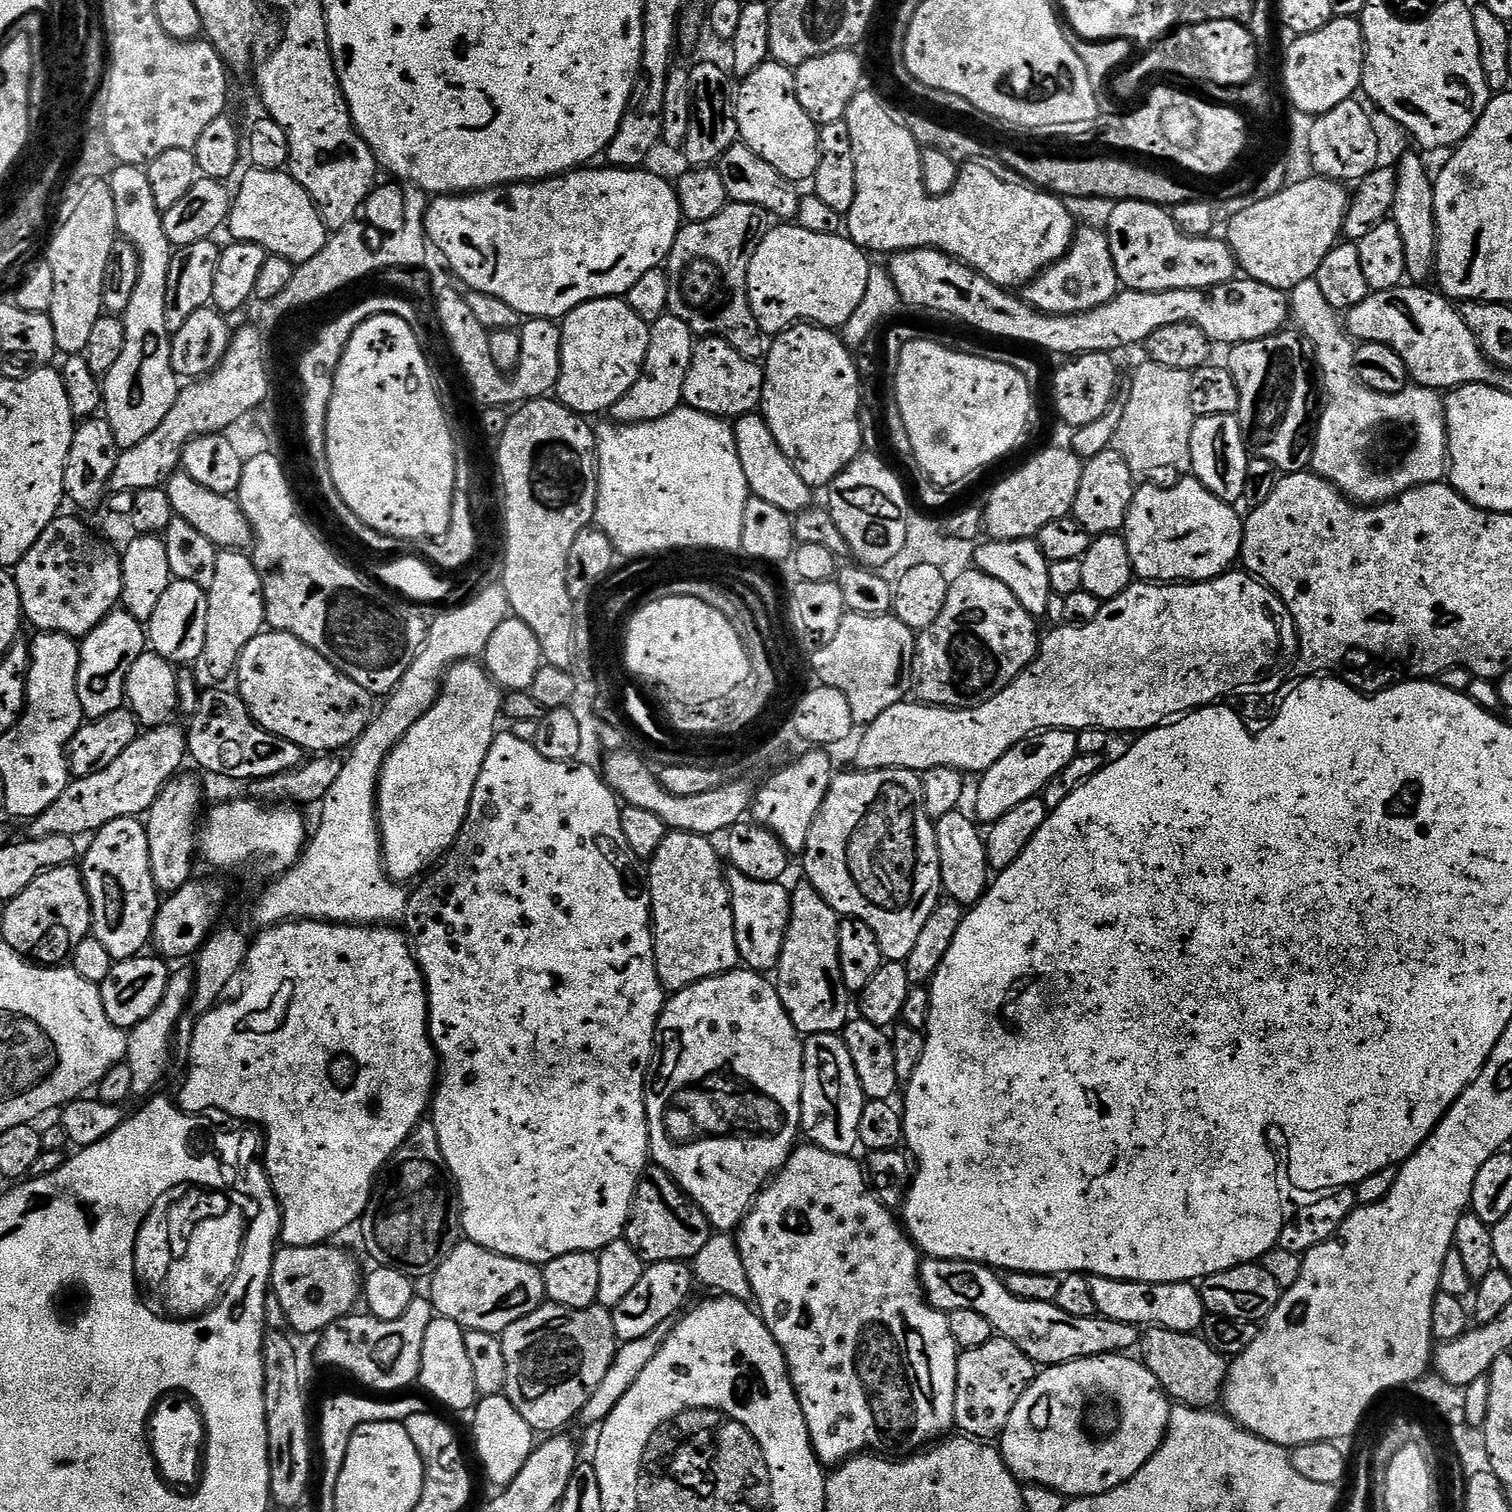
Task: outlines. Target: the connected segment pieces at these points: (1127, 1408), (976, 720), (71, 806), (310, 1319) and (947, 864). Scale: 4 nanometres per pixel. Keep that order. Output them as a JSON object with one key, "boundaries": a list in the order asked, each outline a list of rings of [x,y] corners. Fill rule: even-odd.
{"boundaries":[[[[1128,1354],[1087,1356],[1081,1360],[1071,1360],[1065,1364],[1053,1364],[1045,1367],[1037,1375],[1030,1387],[1022,1394],[1022,1398],[1018,1398],[1018,1406],[1014,1406],[1014,1410],[1010,1414],[1010,1422],[1006,1422],[1003,1432],[998,1437],[1000,1456],[1017,1480],[1024,1484],[1050,1486],[1050,1490],[1058,1490],[1065,1498],[1079,1498],[1106,1494],[1110,1490],[1122,1486],[1122,1482],[1134,1478],[1134,1474],[1138,1474],[1138,1470],[1142,1470],[1142,1466],[1146,1466],[1148,1459],[1160,1449],[1160,1444],[1168,1432],[1170,1397],[1158,1382],[1158,1378],[1154,1378],[1154,1374],[1150,1374],[1148,1367],[1139,1359],[1133,1358],[1131,1360],[1130,1357],[1131,1355]]],[[[1229,570],[1214,580],[1199,582],[1177,582],[1175,584],[1133,582],[1122,594],[1101,603],[1098,618],[1094,618],[1094,622],[1090,622],[1086,626],[1056,626],[1051,631],[1049,636],[1045,635],[1041,639],[1040,651],[1036,653],[1035,660],[1020,673],[1020,676],[1014,678],[1014,682],[1006,685],[998,694],[994,694],[994,698],[982,702],[977,708],[936,708],[932,704],[901,702],[890,706],[890,710],[882,710],[882,714],[878,714],[878,718],[874,718],[874,722],[863,729],[864,737],[861,738],[860,745],[856,748],[855,767],[866,772],[873,772],[879,768],[909,768],[911,772],[922,774],[934,766],[946,766],[947,768],[959,768],[965,774],[971,774],[971,772],[983,774],[987,768],[994,766],[994,762],[998,762],[998,758],[1002,758],[1002,754],[1006,754],[1018,742],[1045,730],[1103,728],[1109,734],[1117,734],[1126,730],[1143,734],[1150,728],[1159,728],[1161,724],[1171,721],[1173,718],[1179,718],[1206,706],[1207,700],[1212,700],[1212,696],[1220,696],[1222,693],[1228,692],[1228,688],[1252,680],[1252,676],[1256,676],[1256,672],[1266,670],[1268,664],[1278,662],[1282,658],[1293,658],[1298,651],[1296,623],[1288,607],[1273,592],[1268,591],[1268,586],[1263,580],[1257,580],[1256,577],[1248,575],[1243,570]]],[[[176,722],[160,724],[157,728],[147,729],[143,734],[137,736],[134,742],[130,742],[130,746],[126,746],[126,750],[122,750],[122,754],[118,754],[118,758],[114,758],[114,762],[110,762],[110,766],[106,766],[106,770],[73,779],[68,783],[66,790],[62,790],[62,794],[58,794],[58,802],[51,804],[45,812],[35,816],[27,825],[27,839],[37,840],[51,836],[81,838],[80,836],[86,835],[85,837],[87,837],[89,834],[99,832],[102,826],[106,826],[118,818],[143,817],[168,781],[181,771],[179,768],[183,766],[184,760],[186,764],[187,756],[188,738],[185,729],[179,728]]],[[[331,1243],[316,1244],[305,1248],[277,1247],[272,1260],[271,1295],[282,1302],[284,1317],[293,1333],[308,1336],[319,1334],[324,1329],[349,1315],[362,1296],[362,1271],[356,1260],[340,1248],[331,1248]]],[[[957,810],[935,821],[943,895],[965,906],[978,903],[987,892],[990,883],[988,846],[982,832],[979,832],[981,829],[977,821],[969,813],[968,816],[964,810]]]]}

